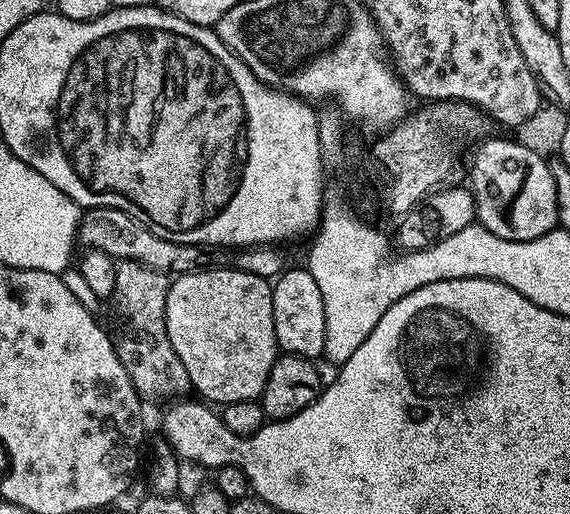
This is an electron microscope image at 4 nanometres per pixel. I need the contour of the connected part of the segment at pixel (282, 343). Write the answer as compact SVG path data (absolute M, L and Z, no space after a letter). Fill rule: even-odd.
M307 267L281 271L272 284L272 305L274 306L274 334L281 353L290 356L305 356L315 361L323 357L326 342L326 318L322 306L322 294L318 282L308 273Z

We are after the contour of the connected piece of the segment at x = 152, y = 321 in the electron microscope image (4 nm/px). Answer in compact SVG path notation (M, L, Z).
M124 260L116 265L114 294L110 307L116 311L116 332L112 345L116 347L118 362L126 370L141 401L172 400L190 392L186 366L178 358L166 330L166 298L169 277L139 264L137 260Z

